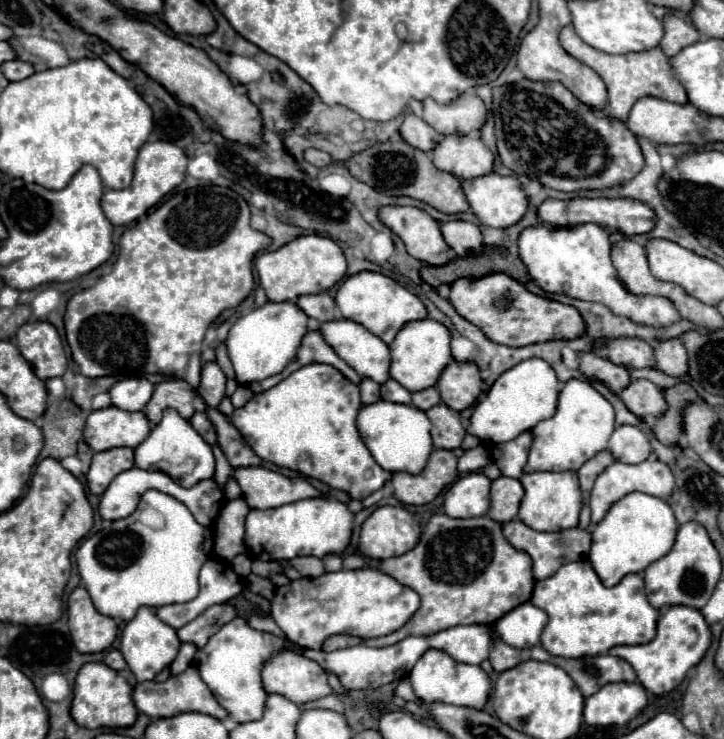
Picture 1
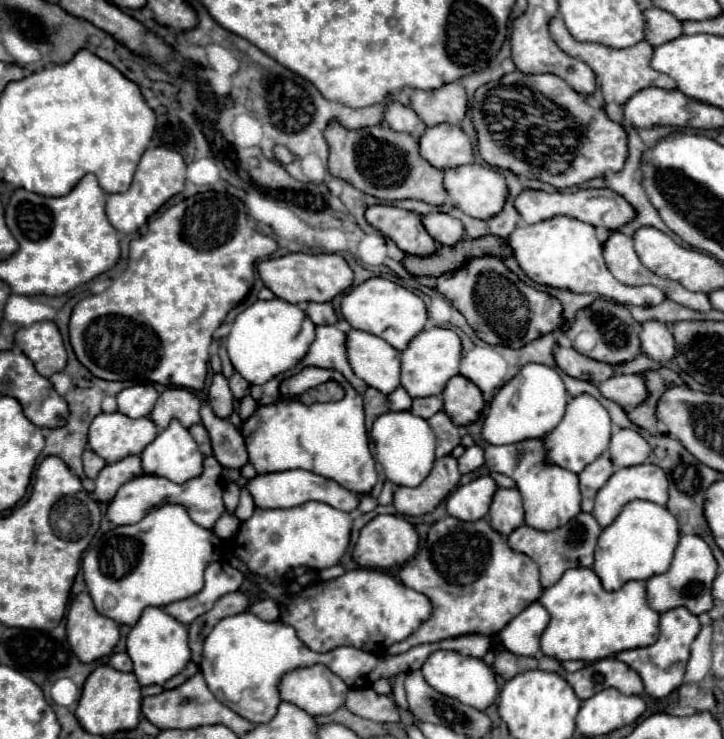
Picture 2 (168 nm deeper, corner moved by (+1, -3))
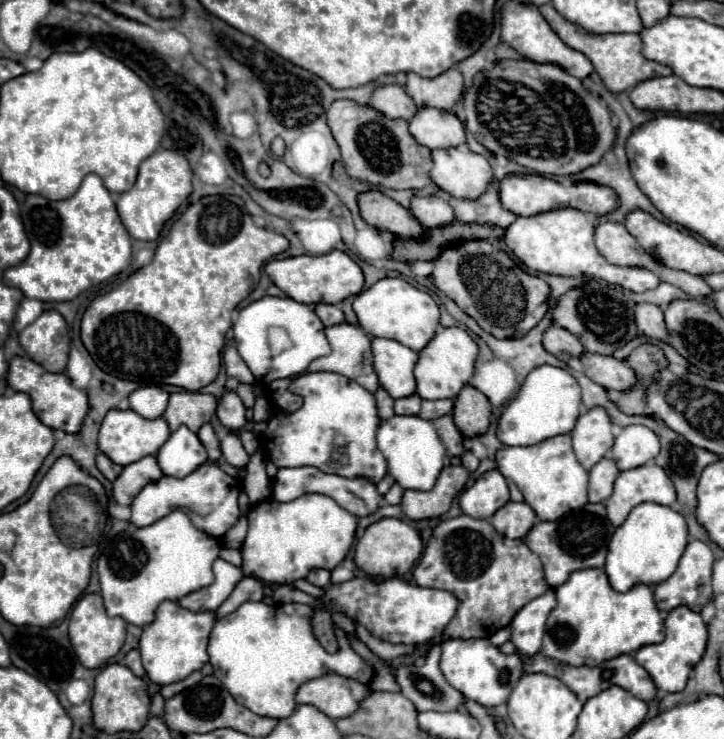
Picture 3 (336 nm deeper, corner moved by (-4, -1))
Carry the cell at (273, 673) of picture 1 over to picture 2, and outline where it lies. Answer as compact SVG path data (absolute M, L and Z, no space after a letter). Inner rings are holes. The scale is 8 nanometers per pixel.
M312 665L286 673L280 683L280 697L298 705L310 715L330 715L346 701L350 687L326 665Z

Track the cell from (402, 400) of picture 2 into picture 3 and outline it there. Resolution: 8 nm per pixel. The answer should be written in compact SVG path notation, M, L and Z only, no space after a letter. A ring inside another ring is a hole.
M407 395L395 401L395 413L397 415L417 415L421 407L421 397L419 395Z

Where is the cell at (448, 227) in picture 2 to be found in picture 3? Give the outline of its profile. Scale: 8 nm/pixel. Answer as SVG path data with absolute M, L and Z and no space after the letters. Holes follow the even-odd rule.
M413 197L411 213L423 227L445 227L445 223L453 223L455 219L453 209L441 197Z

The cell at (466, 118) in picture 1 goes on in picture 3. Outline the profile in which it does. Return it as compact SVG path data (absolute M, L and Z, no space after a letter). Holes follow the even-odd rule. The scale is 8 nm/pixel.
M453 67L433 79L423 79L415 73L407 75L407 95L417 107L435 107L439 111L453 111L463 99L463 75Z

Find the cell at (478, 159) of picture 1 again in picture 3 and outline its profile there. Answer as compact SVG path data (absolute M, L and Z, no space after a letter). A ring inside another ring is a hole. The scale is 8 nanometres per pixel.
M423 107L409 121L409 131L417 143L433 149L465 145L465 127L455 113Z

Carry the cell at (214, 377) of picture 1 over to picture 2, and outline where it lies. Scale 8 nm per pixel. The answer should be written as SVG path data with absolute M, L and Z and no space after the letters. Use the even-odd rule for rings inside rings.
M214 375L214 381L212 381L212 387L210 387L210 407L214 409L214 413L222 419L228 419L232 415L232 409L234 409L234 397L232 397L232 391L228 387L228 379L224 375Z

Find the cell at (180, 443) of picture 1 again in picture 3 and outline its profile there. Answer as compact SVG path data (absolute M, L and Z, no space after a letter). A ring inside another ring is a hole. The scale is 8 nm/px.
M179 427L169 435L157 453L157 463L163 475L185 477L207 461L207 451L199 437L187 427Z

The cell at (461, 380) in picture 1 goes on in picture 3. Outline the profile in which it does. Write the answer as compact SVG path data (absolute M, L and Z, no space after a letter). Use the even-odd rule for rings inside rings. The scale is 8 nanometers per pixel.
M465 385L455 397L453 419L463 437L481 435L489 429L491 403L485 395L481 395L481 391L477 391L471 385Z

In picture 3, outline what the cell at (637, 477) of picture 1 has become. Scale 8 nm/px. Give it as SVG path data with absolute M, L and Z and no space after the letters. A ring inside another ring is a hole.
M645 463L641 467L621 471L613 489L613 495L605 501L607 519L619 527L629 511L645 501L671 505L675 501L675 487L661 467Z

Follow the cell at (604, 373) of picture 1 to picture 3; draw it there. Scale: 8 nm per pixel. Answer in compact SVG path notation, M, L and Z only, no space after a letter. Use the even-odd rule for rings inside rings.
M551 325L545 331L543 347L545 347L545 351L549 351L555 357L559 357L561 361L581 357L581 353L583 353L581 341L575 335L571 335L569 331L565 331L563 327L557 327L557 325Z

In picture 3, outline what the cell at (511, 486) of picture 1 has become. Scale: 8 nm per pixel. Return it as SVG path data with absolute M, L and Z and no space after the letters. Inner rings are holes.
M509 501L489 521L501 535L511 537L511 539L521 539L535 525L537 515L525 501L521 503Z

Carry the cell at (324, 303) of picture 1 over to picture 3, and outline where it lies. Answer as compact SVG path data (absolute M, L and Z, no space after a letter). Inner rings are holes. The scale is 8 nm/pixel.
M317 303L317 305L315 305L315 313L317 313L317 317L323 321L325 327L331 327L331 325L339 325L339 323L343 323L343 311L339 309L339 305Z

